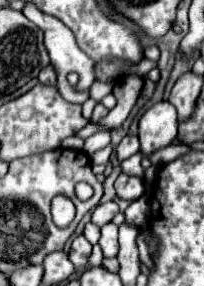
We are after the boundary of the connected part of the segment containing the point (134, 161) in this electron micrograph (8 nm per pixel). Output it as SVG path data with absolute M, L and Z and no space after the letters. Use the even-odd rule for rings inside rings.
M136 152L132 158L128 158L128 160L124 160L120 166L122 166L122 172L124 174L130 174L130 176L140 176L140 178L144 178L144 168L140 166L140 160L142 160L142 154L140 152Z

